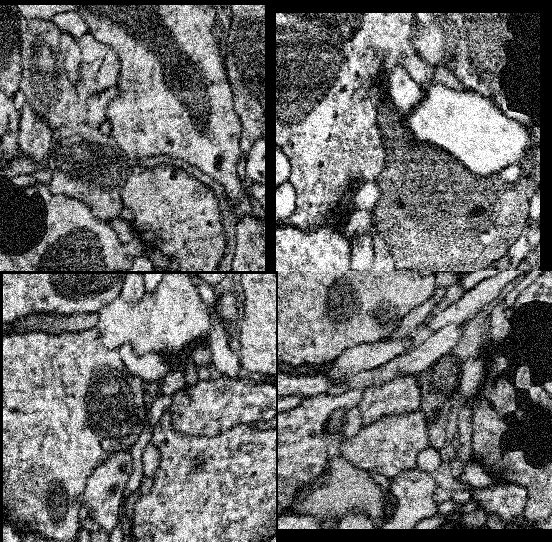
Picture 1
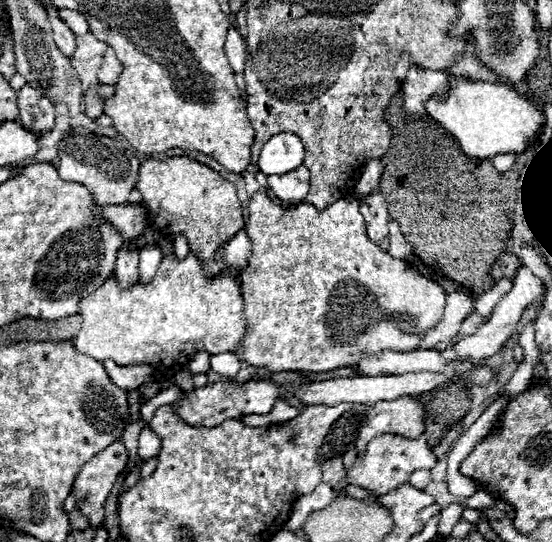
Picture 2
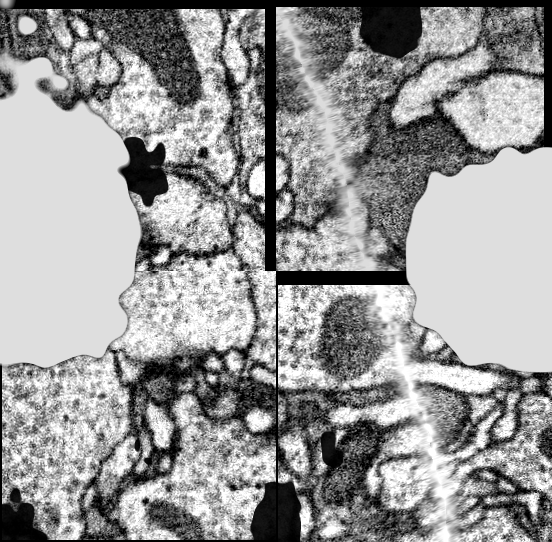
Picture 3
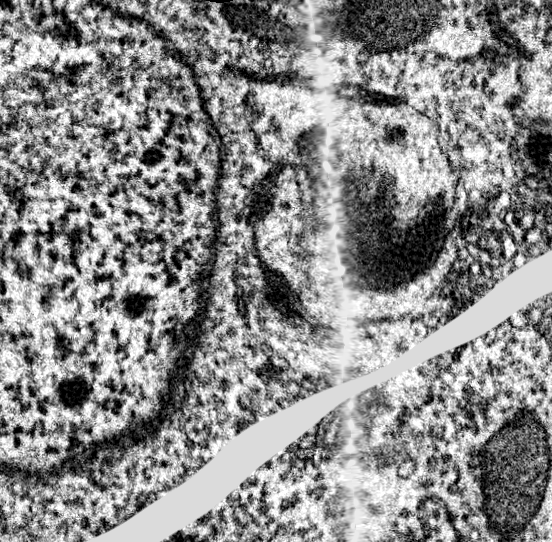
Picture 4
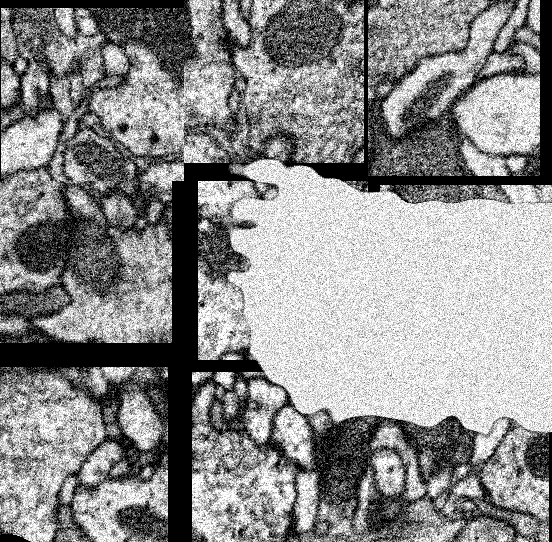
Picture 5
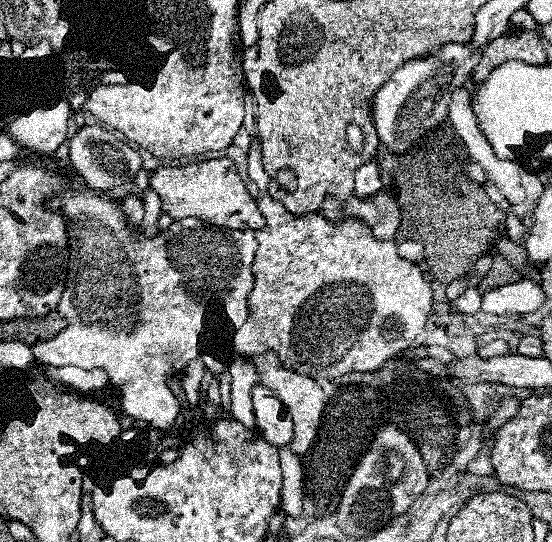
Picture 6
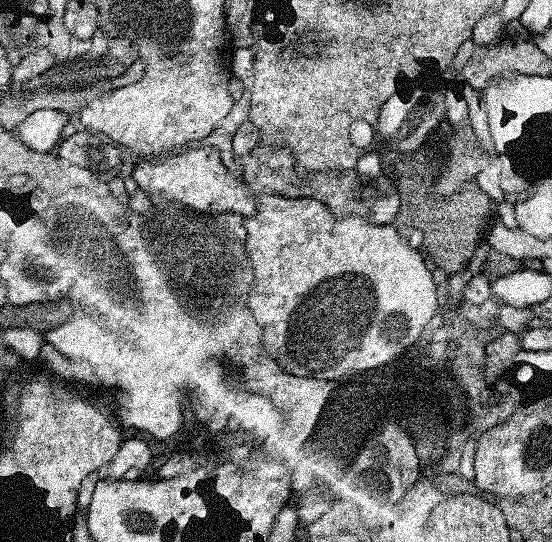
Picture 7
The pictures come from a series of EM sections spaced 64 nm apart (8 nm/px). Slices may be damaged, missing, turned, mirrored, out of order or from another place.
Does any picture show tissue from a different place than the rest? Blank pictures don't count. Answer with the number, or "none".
4

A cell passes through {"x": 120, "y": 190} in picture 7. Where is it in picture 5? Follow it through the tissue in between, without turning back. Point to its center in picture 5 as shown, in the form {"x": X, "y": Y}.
{"x": 120, "y": 212}

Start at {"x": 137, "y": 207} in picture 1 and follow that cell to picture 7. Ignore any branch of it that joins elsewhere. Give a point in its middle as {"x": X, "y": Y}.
{"x": 195, "y": 178}

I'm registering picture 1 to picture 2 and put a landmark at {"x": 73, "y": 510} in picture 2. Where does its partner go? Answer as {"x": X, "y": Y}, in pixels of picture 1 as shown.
{"x": 88, "y": 516}

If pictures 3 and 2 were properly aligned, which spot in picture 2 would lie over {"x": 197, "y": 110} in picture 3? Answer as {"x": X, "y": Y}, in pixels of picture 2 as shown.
{"x": 202, "y": 98}

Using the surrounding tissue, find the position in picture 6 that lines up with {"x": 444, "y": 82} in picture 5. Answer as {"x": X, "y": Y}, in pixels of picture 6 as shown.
{"x": 449, "y": 73}

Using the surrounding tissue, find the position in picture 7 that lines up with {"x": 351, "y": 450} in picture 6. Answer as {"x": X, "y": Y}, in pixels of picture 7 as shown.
{"x": 353, "y": 435}

